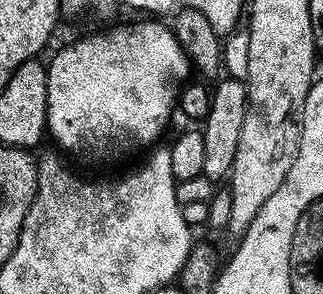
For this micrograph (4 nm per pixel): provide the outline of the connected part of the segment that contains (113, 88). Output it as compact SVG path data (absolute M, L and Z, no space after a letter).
M145 20L149 22L141 22L138 26L117 26L114 30L105 30L102 34L93 34L90 38L81 38L78 42L73 42L70 46L65 46L53 59L48 59L47 69L47 92L49 93L49 121L47 123L48 133L53 134L53 138L65 150L70 150L73 154L86 154L89 158L113 158L116 154L121 154L124 150L133 150L136 146L152 147L157 137L165 130L165 125L169 122L169 113L174 112L178 105L179 91L182 89L183 83L191 74L191 63L183 52L183 48L179 44L179 40L173 34L172 29L168 25L165 26L161 20Z

